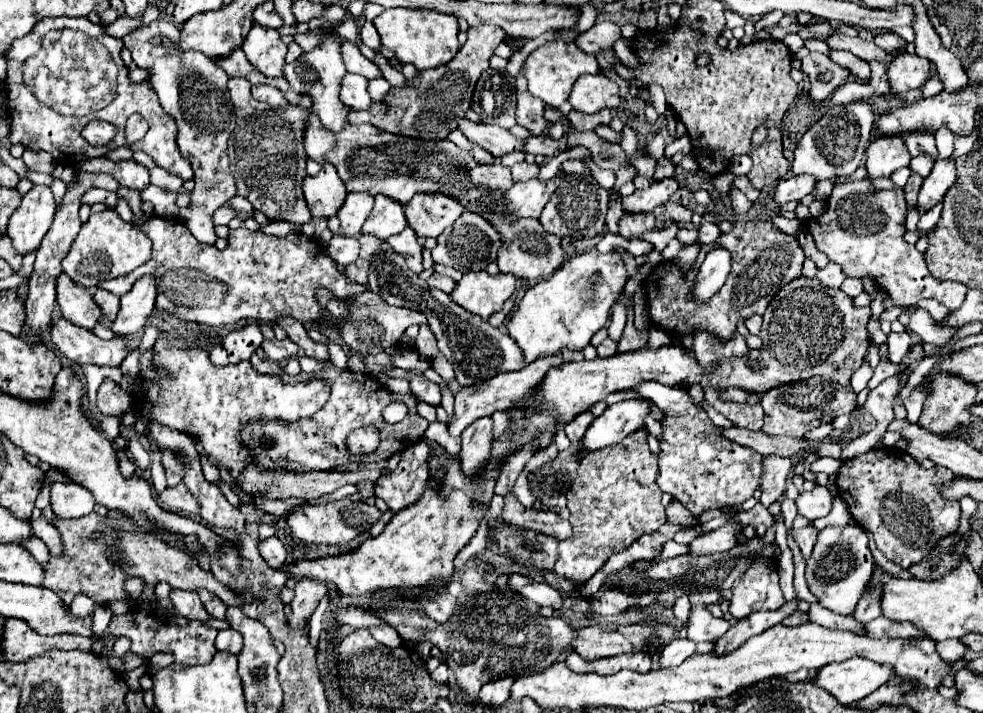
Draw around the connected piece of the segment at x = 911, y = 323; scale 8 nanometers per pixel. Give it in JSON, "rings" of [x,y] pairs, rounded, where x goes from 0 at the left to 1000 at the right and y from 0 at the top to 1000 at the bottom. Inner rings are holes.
{"rings":[[[933,433],[929,439],[919,436],[915,442],[915,450],[921,456],[921,461],[929,464],[939,478],[965,478],[967,470],[974,464],[967,459],[953,459],[953,453],[949,453],[947,442],[941,433]]]}

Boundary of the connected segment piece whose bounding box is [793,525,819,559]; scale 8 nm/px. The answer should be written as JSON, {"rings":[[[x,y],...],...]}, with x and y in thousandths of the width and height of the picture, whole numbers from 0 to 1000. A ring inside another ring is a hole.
{"rings":[[[821,736],[815,745],[807,745],[807,753],[809,753],[815,776],[819,778],[819,784],[825,781],[825,770],[827,770],[827,764],[831,759],[831,750],[833,750],[833,742],[827,739],[827,736]]]}

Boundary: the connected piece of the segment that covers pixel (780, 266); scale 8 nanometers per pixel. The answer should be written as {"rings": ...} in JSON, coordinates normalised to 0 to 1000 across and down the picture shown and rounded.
{"rings":[[[752,307],[748,310],[748,321],[744,327],[736,327],[731,332],[731,344],[744,352],[746,369],[740,397],[729,408],[729,414],[721,425],[705,425],[703,419],[699,419],[699,408],[725,344],[713,346],[709,366],[699,383],[695,383],[685,366],[672,366],[660,383],[660,388],[654,394],[654,405],[660,431],[660,445],[666,456],[668,450],[680,450],[683,464],[697,468],[698,456],[695,450],[699,450],[699,470],[707,470],[707,464],[719,461],[719,467],[727,467],[727,473],[736,473],[736,478],[740,478],[740,473],[750,464],[750,453],[760,450],[764,442],[776,442],[788,411],[803,394],[815,388],[815,374],[819,366],[817,349],[813,346],[809,332],[795,327],[782,310],[762,313],[758,307]]]}

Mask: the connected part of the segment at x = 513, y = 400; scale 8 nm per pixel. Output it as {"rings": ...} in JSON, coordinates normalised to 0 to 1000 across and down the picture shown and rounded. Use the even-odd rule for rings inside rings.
{"rings":[[[571,498],[552,501],[552,504],[546,504],[546,506],[538,509],[538,512],[534,512],[530,520],[510,523],[510,526],[504,526],[499,534],[491,534],[491,537],[479,540],[479,543],[471,543],[463,554],[463,585],[461,585],[461,593],[457,596],[457,607],[461,613],[468,613],[469,604],[475,596],[479,596],[481,590],[485,590],[487,585],[502,582],[504,576],[516,576],[516,574],[522,574],[524,568],[534,565],[540,557],[540,551],[550,540],[550,534],[556,526],[556,520],[561,515],[569,515],[569,512],[573,512],[573,501]]]}

